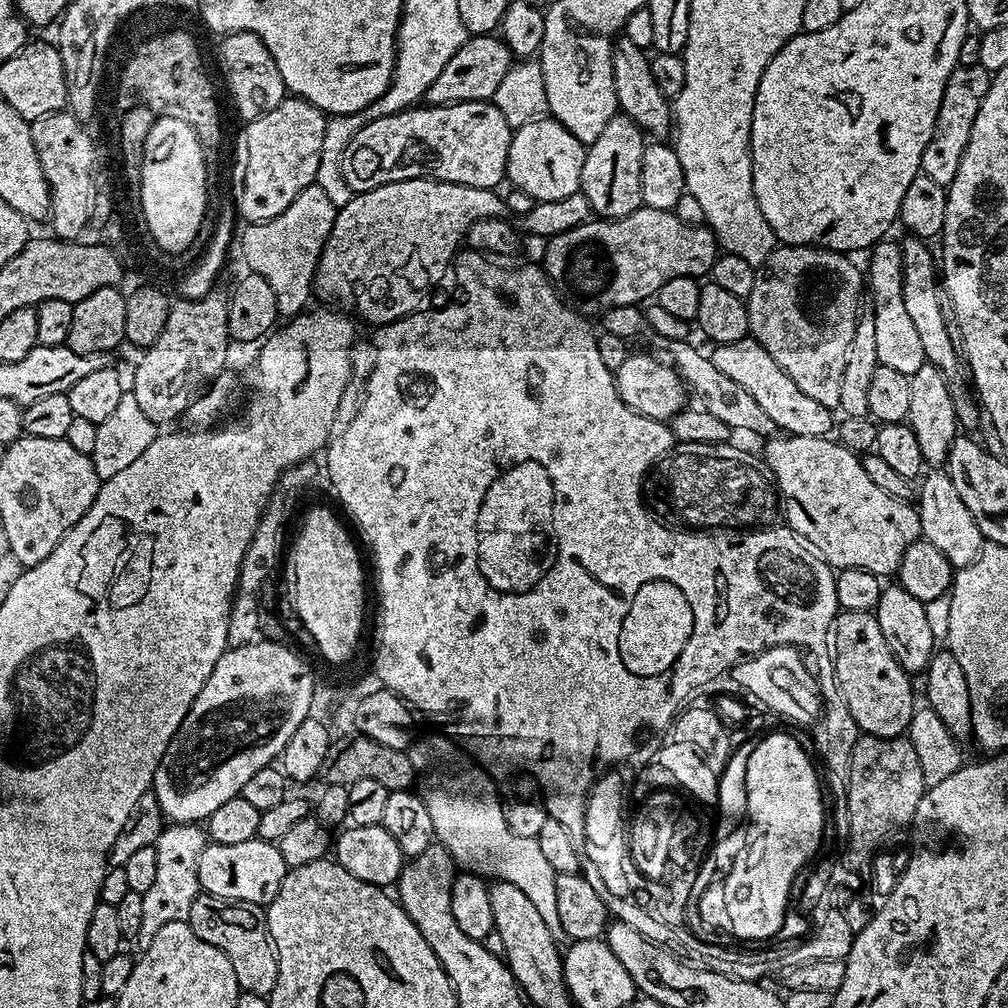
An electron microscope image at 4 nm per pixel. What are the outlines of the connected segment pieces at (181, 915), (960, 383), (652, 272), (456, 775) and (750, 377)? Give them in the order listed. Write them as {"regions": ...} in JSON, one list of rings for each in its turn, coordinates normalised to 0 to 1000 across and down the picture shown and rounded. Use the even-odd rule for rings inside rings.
{"regions":[[[[172,817],[160,822],[153,838],[157,847],[156,868],[152,878],[142,886],[141,916],[136,932],[149,934],[153,927],[167,915],[185,915],[188,900],[198,886],[198,872],[195,867],[196,851],[206,836],[205,824],[197,817]]],[[[901,236],[893,242],[895,252],[895,300],[899,300],[899,308],[903,311],[904,317],[911,327],[911,335],[915,339],[917,356],[920,360],[927,362],[931,368],[938,375],[938,383],[942,387],[942,399],[946,399],[946,411],[948,412],[949,422],[956,427],[968,425],[974,421],[974,406],[970,400],[970,394],[958,372],[957,362],[954,360],[953,350],[950,348],[949,341],[938,331],[937,316],[934,316],[934,303],[931,301],[931,290],[935,286],[934,279],[931,277],[931,258],[925,255],[925,250],[920,241],[916,238]]],[[[636,204],[633,208],[629,208],[625,212],[621,212],[612,218],[600,218],[598,216],[584,216],[578,220],[568,221],[561,230],[556,230],[553,234],[548,234],[544,238],[544,243],[540,246],[540,259],[538,265],[548,283],[552,287],[557,298],[567,307],[568,310],[574,310],[580,315],[591,315],[596,312],[604,310],[606,306],[616,306],[617,304],[625,304],[626,302],[634,303],[635,298],[642,299],[644,296],[650,295],[652,288],[656,286],[660,280],[665,280],[665,276],[673,276],[674,274],[689,274],[698,276],[705,271],[708,260],[712,253],[712,243],[710,241],[710,233],[706,227],[698,222],[682,222],[674,218],[670,209],[662,210],[661,208],[649,208]]],[[[439,729],[437,730],[431,731],[430,734],[414,733],[407,742],[409,758],[417,769],[416,781],[421,781],[419,789],[423,796],[423,804],[427,804],[427,815],[431,815],[433,833],[448,848],[457,862],[473,866],[481,871],[501,873],[506,875],[506,879],[514,879],[514,883],[518,883],[518,887],[522,887],[522,891],[530,895],[534,907],[538,907],[538,915],[546,919],[549,927],[555,926],[554,891],[552,890],[554,866],[548,862],[546,855],[542,855],[538,843],[534,843],[532,831],[514,831],[514,827],[510,827],[510,823],[502,819],[502,812],[498,812],[496,803],[493,779],[491,777],[488,779],[487,772],[480,767],[483,765],[476,760],[468,762],[467,756],[454,743],[448,742],[449,735]]],[[[739,335],[732,339],[709,342],[705,347],[707,349],[704,349],[704,355],[708,363],[732,379],[732,383],[739,385],[752,398],[752,403],[764,411],[764,419],[768,419],[775,430],[808,435],[821,433],[826,428],[826,406],[815,403],[815,399],[808,399],[808,395],[803,395],[798,388],[792,387],[788,375],[784,375],[784,371],[780,371],[780,367],[776,367],[768,355],[764,355],[764,351],[751,337]]]]}

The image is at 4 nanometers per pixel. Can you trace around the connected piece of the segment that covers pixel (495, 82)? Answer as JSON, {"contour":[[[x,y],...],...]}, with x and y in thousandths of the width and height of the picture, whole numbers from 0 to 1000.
{"contour":[[[465,35],[460,45],[450,54],[450,58],[446,58],[446,62],[442,62],[438,73],[435,73],[435,77],[431,77],[431,81],[427,81],[427,89],[423,89],[421,99],[426,104],[487,99],[490,89],[494,89],[494,84],[498,82],[498,77],[502,77],[509,63],[509,54],[495,35]]]}

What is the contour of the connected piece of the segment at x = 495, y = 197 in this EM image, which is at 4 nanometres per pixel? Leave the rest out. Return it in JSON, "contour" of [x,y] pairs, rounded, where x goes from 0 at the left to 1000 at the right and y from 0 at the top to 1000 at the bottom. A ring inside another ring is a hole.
{"contour":[[[424,177],[391,181],[350,193],[343,204],[335,207],[331,224],[321,241],[313,265],[313,289],[330,298],[325,299],[330,303],[366,317],[369,323],[389,321],[401,313],[408,313],[420,303],[417,301],[421,293],[439,276],[452,245],[461,237],[465,222],[482,216],[480,210],[496,210],[499,196],[495,189],[486,187],[471,187]]]}

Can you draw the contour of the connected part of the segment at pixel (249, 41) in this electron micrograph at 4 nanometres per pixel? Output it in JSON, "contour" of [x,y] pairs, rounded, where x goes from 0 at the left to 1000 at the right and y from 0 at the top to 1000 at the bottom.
{"contour":[[[232,32],[219,40],[222,41],[218,44],[218,67],[239,120],[245,121],[272,109],[272,105],[284,98],[284,88],[280,73],[276,73],[276,65],[272,65],[272,58],[268,58],[268,50],[264,50],[260,38],[250,32]]]}

